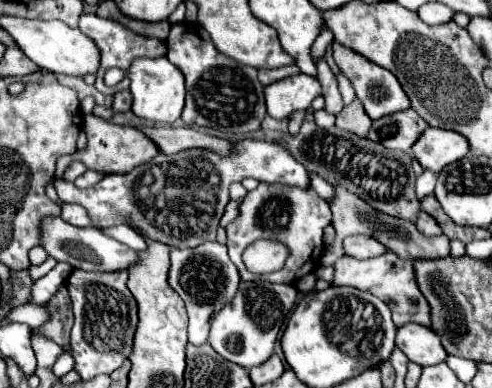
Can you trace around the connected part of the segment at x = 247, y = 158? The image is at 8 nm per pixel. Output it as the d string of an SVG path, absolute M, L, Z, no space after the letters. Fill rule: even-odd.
M244 139L238 141L230 157L220 157L218 153L206 151L206 149L188 149L180 151L176 155L156 155L154 159L142 163L134 171L126 175L106 175L100 183L96 183L92 189L76 189L72 183L66 183L62 179L56 181L56 191L60 201L66 203L78 203L86 207L92 223L96 227L112 227L120 223L132 221L136 229L142 231L142 235L166 243L168 247L196 247L204 241L216 239L216 227L224 215L224 207L230 201L228 199L228 187L234 181L242 181L244 177L254 177L258 181L266 183L280 183L280 185L290 185L290 187L310 187L310 177L308 171L292 159L284 147L276 143L266 143L266 141L254 141L254 139Z

